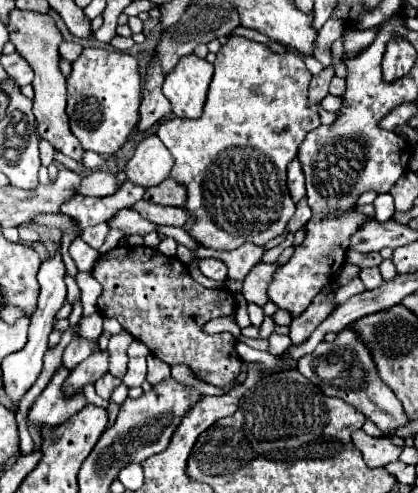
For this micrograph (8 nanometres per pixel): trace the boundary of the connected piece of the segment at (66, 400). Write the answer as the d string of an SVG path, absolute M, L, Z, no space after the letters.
M62 364L50 378L48 386L34 400L30 414L28 414L30 422L34 422L36 426L58 426L66 422L72 414L84 408L86 398L82 390L74 394L64 392L64 384L68 376L70 376L70 368Z

